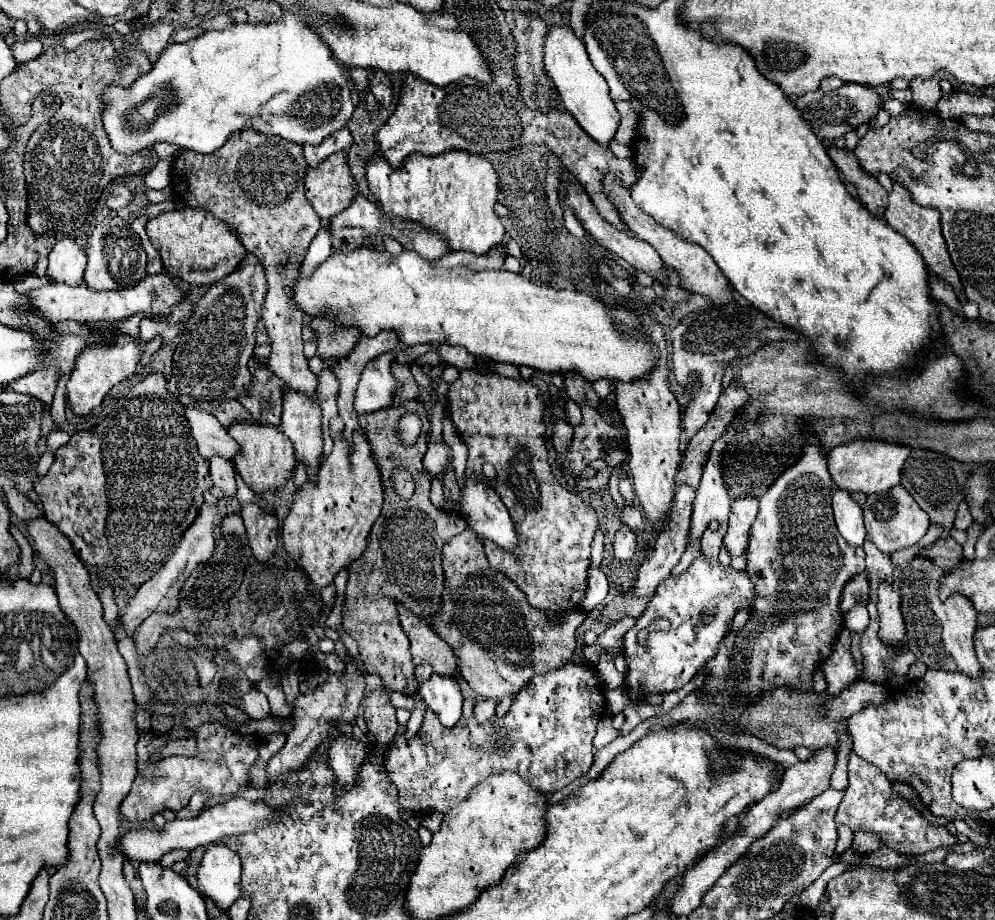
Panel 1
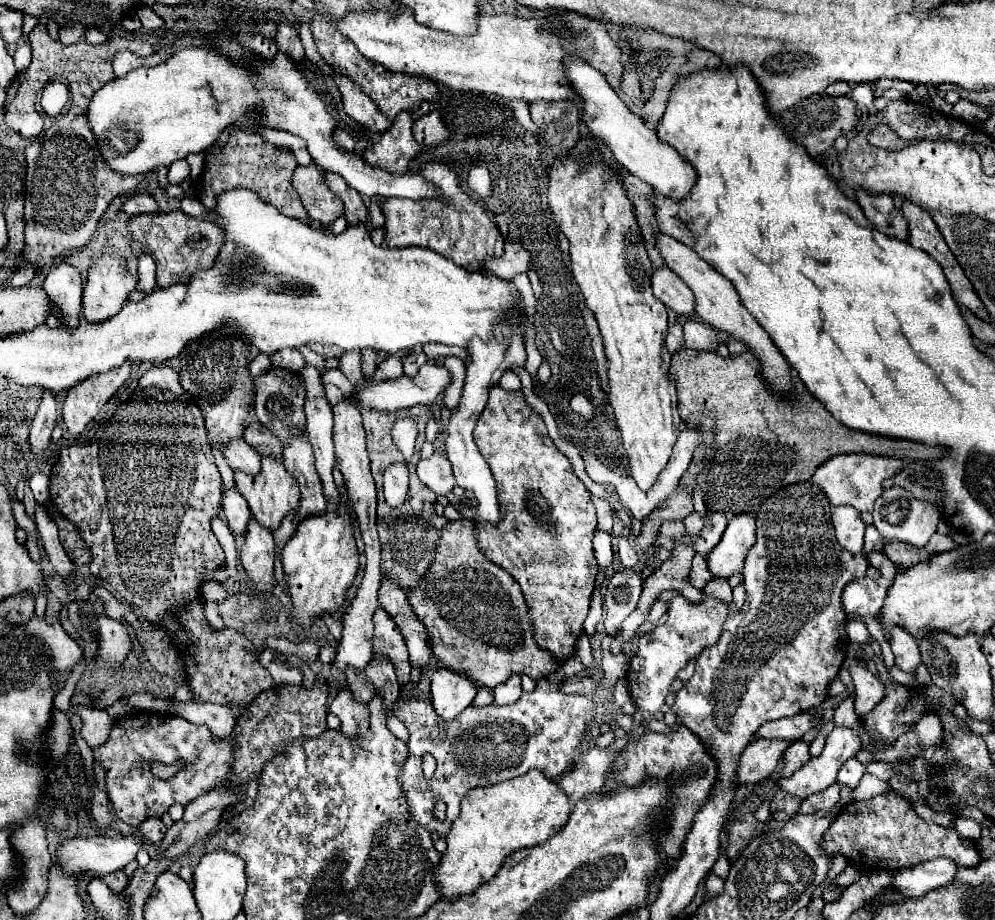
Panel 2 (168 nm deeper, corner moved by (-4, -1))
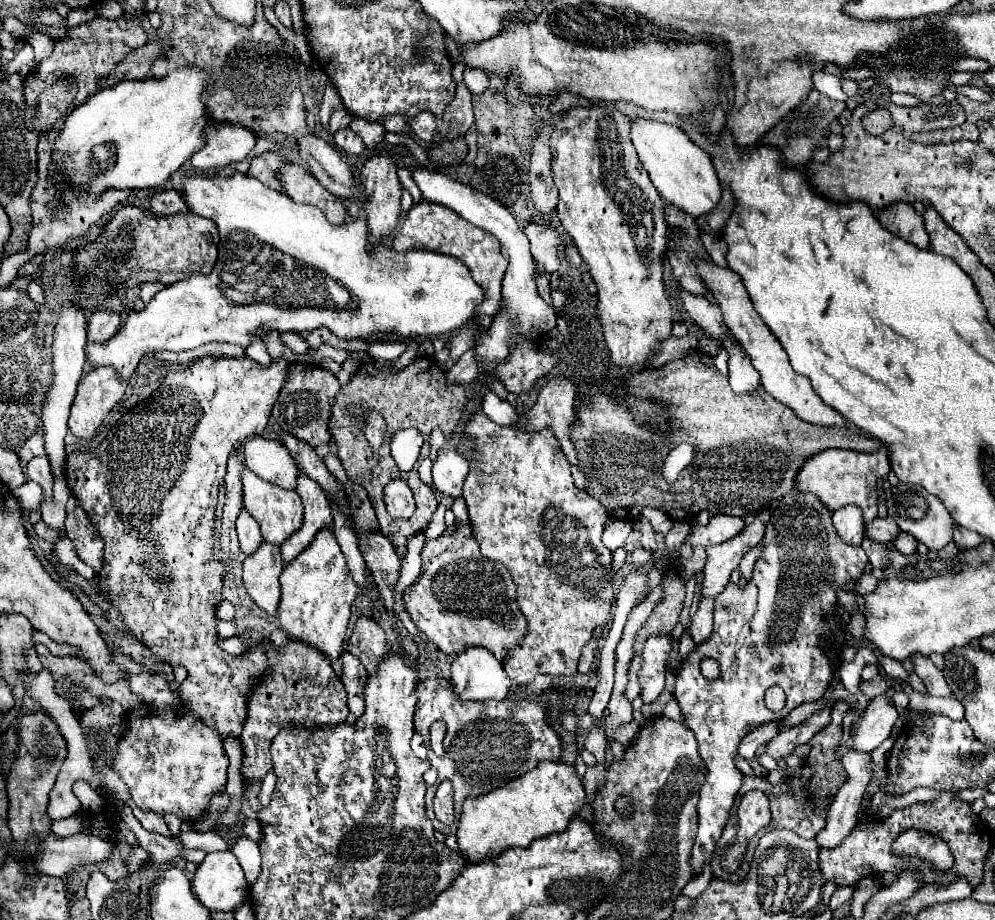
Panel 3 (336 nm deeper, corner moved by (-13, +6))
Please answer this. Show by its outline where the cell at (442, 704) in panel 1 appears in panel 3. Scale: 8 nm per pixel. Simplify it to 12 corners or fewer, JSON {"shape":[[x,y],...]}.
{"shape":[[483,648],[451,664],[461,700],[503,700],[511,680]]}

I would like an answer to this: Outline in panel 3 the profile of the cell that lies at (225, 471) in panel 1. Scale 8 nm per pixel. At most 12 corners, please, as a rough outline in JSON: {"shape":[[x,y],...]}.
{"shape":[[241,510],[237,536],[245,554],[263,542],[257,520]]}

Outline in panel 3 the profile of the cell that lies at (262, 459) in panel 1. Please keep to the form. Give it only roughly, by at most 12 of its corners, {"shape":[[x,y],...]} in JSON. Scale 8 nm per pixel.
{"shape":[[243,472],[243,502],[265,542],[283,544],[303,520],[297,490]]}

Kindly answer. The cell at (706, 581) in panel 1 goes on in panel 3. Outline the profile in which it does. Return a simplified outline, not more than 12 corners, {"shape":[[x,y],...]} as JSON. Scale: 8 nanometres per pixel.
{"shape":[[651,636],[639,672],[641,698],[651,704],[665,688],[675,642]]}

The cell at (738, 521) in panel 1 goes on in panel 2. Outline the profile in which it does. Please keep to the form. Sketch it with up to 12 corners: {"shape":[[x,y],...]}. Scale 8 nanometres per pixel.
{"shape":[[752,515],[728,521],[706,557],[712,577],[742,573],[756,539]]}

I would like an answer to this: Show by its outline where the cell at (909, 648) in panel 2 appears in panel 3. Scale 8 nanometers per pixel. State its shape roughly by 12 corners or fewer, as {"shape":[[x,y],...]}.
{"shape":[[915,654],[915,674],[929,694],[951,696],[943,672],[929,656]]}

